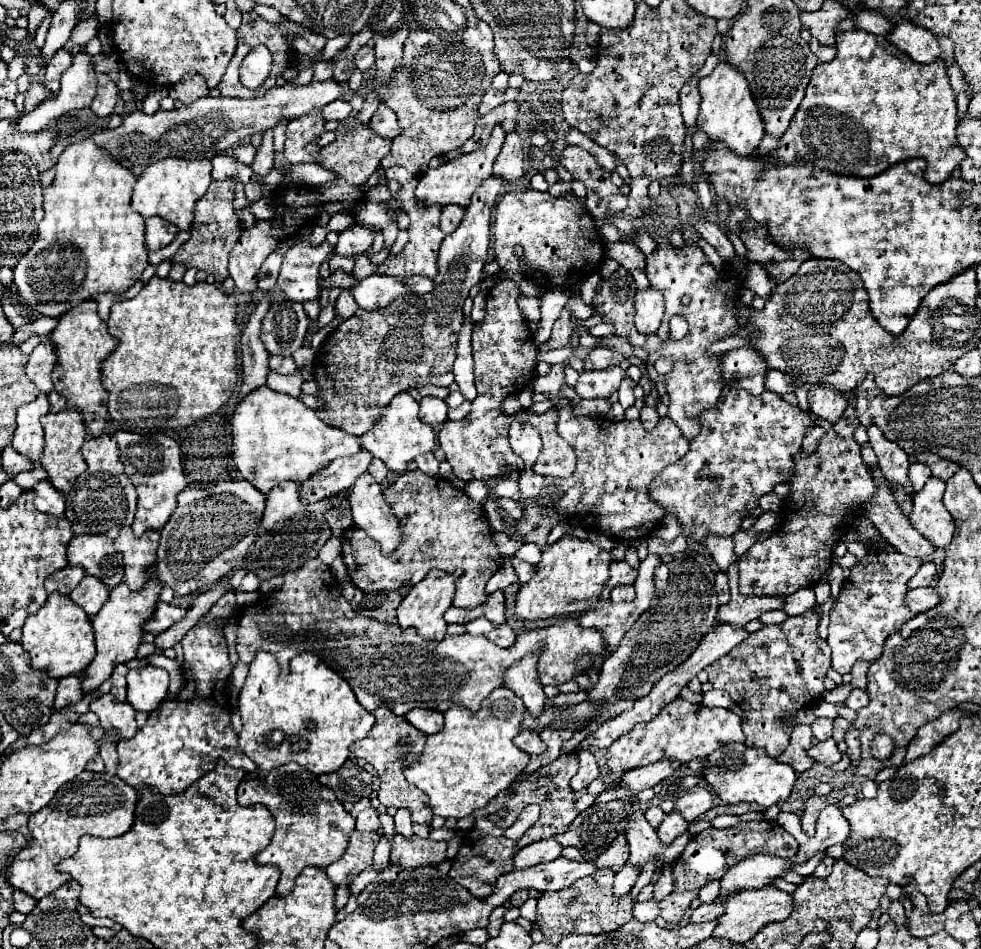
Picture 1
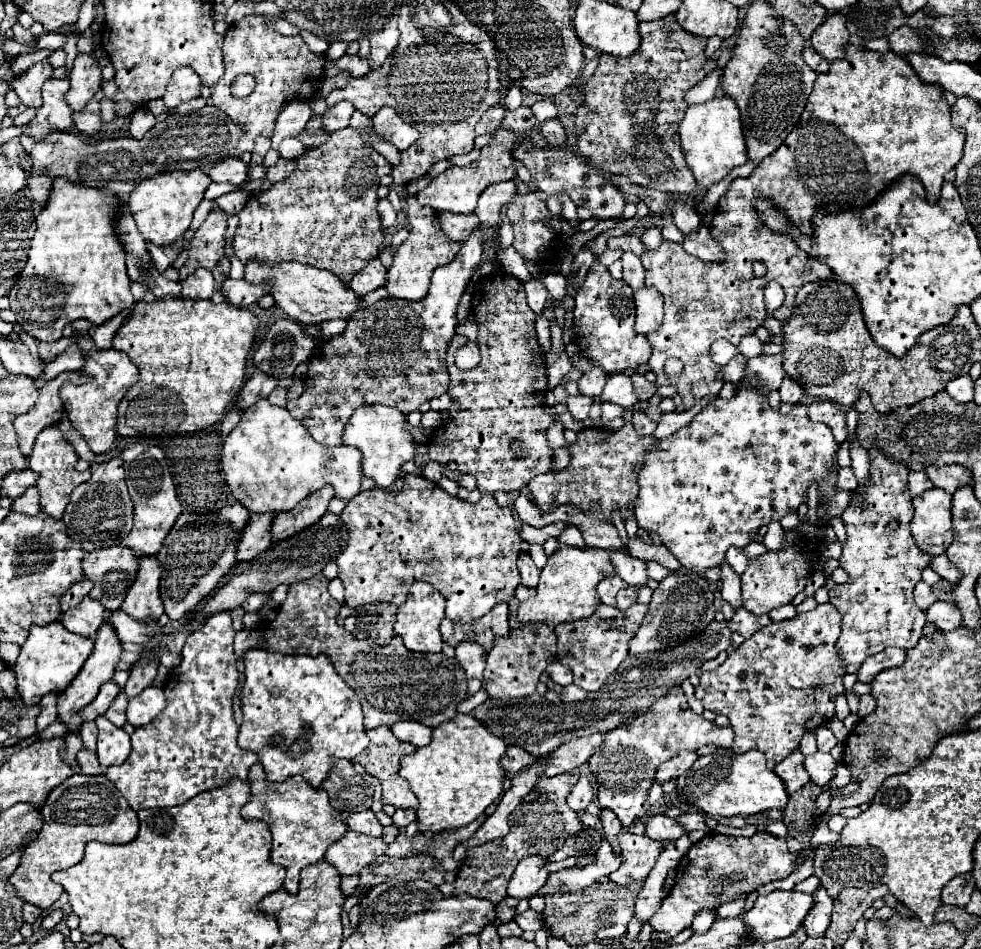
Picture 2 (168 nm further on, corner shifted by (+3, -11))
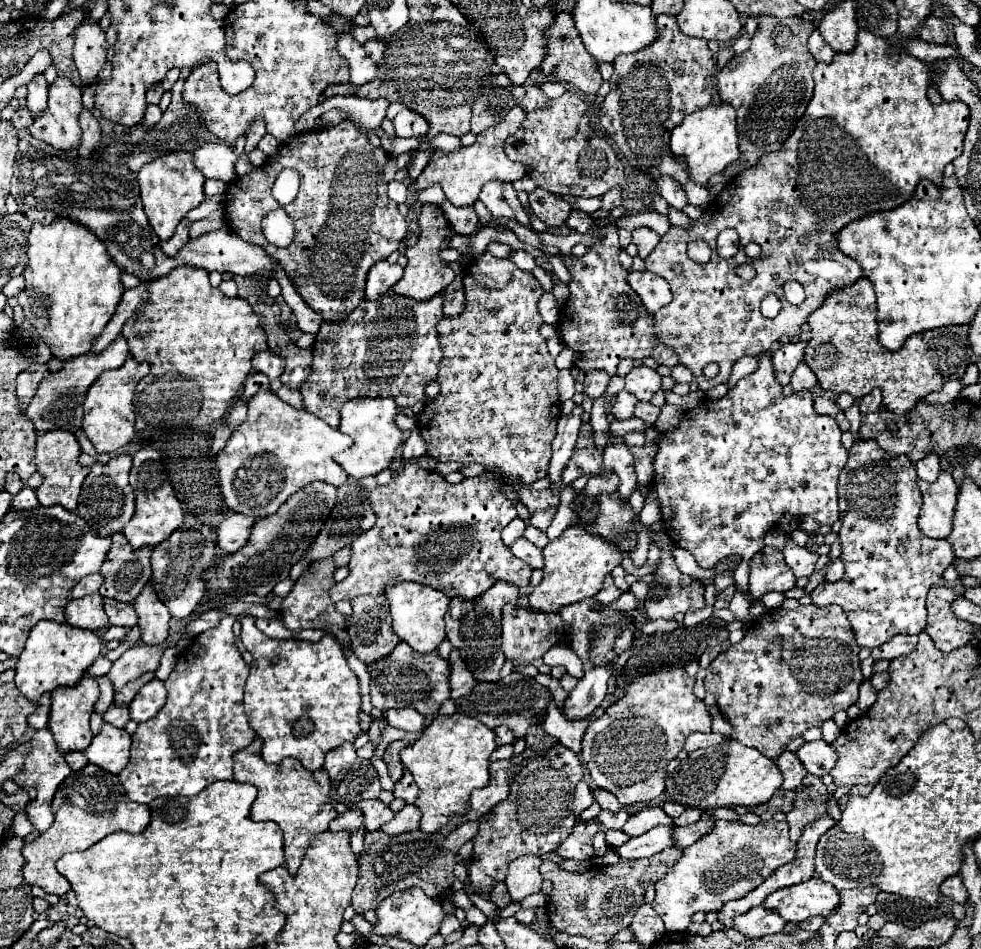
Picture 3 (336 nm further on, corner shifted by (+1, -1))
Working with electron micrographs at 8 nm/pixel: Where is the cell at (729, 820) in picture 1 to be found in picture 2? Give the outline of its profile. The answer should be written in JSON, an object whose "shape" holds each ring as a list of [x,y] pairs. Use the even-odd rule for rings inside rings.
{"shape":[[[699,812],[681,814],[681,816],[677,818],[677,824],[685,826],[689,832],[691,832],[691,830],[709,830],[707,824],[705,824],[705,820],[701,820],[701,814],[699,814]]]}

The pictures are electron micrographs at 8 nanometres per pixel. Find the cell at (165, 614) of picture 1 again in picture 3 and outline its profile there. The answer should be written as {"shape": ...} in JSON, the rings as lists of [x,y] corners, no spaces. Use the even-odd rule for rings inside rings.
{"shape":[[[105,598],[103,606],[105,606],[105,614],[109,616],[111,626],[123,626],[123,628],[135,628],[137,626],[137,614],[131,608],[131,604]]]}

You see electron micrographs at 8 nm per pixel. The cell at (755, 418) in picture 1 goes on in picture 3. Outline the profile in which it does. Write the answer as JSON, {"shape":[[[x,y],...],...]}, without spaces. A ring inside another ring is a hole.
{"shape":[[[763,352],[761,356],[757,356],[757,370],[745,378],[741,378],[729,392],[725,398],[715,400],[715,402],[701,402],[697,408],[685,412],[681,424],[659,436],[657,440],[657,454],[655,454],[655,462],[653,462],[653,482],[651,482],[651,490],[657,494],[659,506],[661,506],[661,520],[663,520],[663,528],[665,532],[671,536],[671,540],[685,548],[687,552],[693,554],[693,558],[697,560],[697,564],[701,568],[713,568],[719,560],[739,554],[745,564],[751,560],[753,554],[757,554],[763,548],[763,538],[767,534],[767,530],[771,530],[773,526],[777,526],[785,516],[811,516],[815,522],[819,524],[835,524],[839,520],[839,510],[837,510],[837,482],[839,482],[839,474],[843,472],[847,462],[847,452],[841,446],[841,430],[837,426],[837,422],[831,416],[821,416],[813,410],[813,396],[809,390],[801,390],[791,394],[789,398],[785,398],[781,394],[781,384],[775,378],[775,370],[771,366],[771,352]]]}

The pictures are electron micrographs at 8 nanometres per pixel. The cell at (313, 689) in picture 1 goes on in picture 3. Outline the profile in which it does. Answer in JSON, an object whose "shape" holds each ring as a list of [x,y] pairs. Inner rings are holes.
{"shape":[[[253,616],[241,620],[241,642],[251,652],[251,672],[245,684],[245,714],[249,726],[263,740],[261,756],[267,764],[281,762],[285,756],[297,758],[305,770],[319,770],[325,762],[325,754],[339,748],[345,742],[355,742],[361,734],[359,710],[361,710],[361,688],[357,674],[347,666],[341,646],[333,636],[323,636],[311,644],[305,640],[273,640],[267,638],[253,622]]]}

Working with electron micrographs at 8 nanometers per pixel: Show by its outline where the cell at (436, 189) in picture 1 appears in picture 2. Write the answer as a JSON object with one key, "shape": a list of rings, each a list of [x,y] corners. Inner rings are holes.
{"shape":[[[499,128],[493,134],[493,138],[483,146],[483,150],[479,152],[479,158],[475,162],[471,162],[469,168],[459,168],[459,166],[447,168],[443,174],[435,176],[425,190],[417,192],[417,200],[423,206],[431,206],[437,212],[447,210],[447,212],[453,212],[453,214],[471,214],[475,210],[475,204],[477,204],[479,194],[489,184],[513,180],[517,176],[515,166],[513,166],[513,154],[511,154],[513,144],[515,144],[515,138],[517,138],[517,134],[513,130]]]}

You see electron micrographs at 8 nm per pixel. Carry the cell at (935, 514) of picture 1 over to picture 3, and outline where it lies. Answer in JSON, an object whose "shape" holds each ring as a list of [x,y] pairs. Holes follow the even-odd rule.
{"shape":[[[941,472],[933,484],[919,482],[923,492],[923,506],[919,514],[919,528],[929,538],[947,538],[953,528],[953,510],[957,502],[957,484],[949,472]]]}

